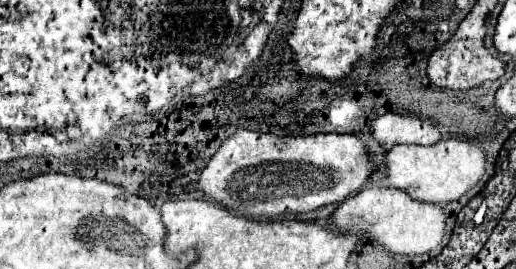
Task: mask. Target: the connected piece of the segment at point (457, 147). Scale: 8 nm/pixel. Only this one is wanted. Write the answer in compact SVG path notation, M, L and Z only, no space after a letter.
M442 140L434 146L406 144L394 146L386 154L386 184L406 190L412 198L444 204L460 200L466 192L470 192L480 178L484 176L486 154L480 146L464 142L464 140Z

